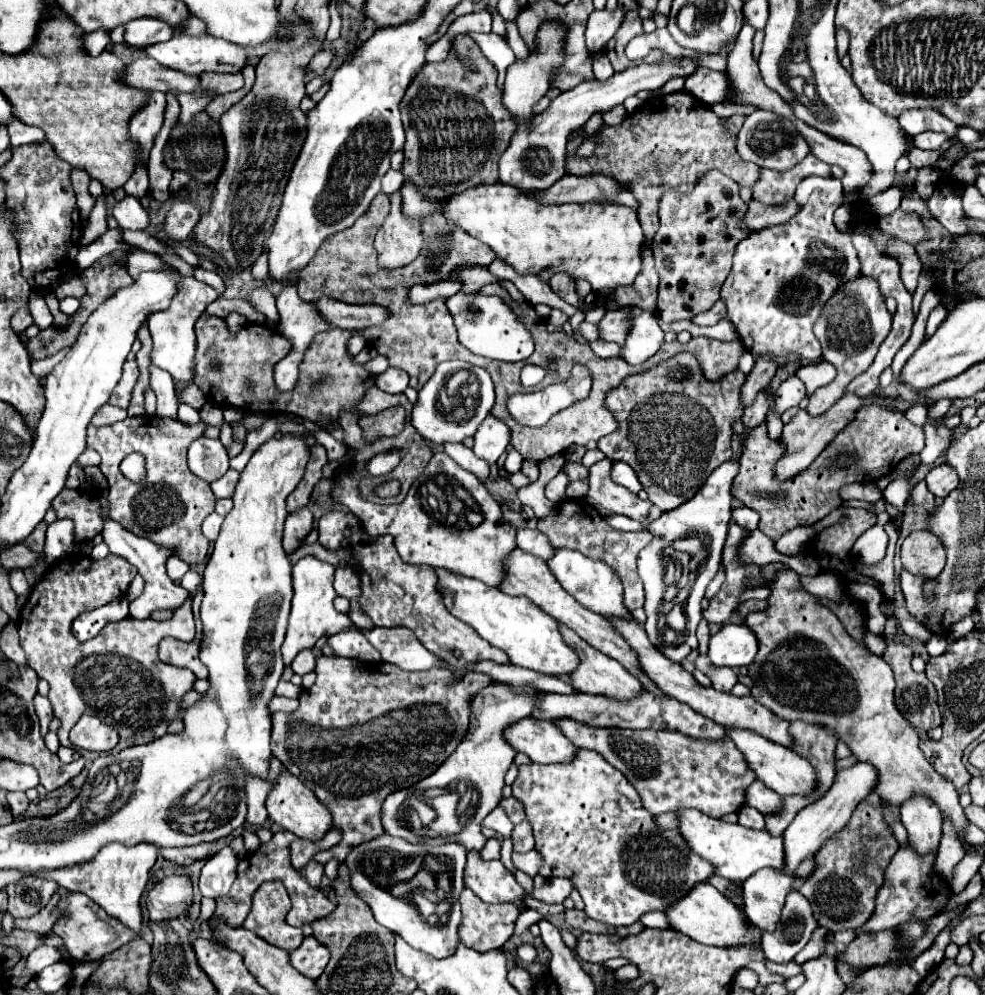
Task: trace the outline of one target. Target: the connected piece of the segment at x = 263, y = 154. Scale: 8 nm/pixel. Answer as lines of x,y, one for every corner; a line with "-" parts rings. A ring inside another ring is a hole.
279,41
277,53
263,57
257,65
253,89
219,119
227,143
227,163
213,187
211,211
195,227
195,241
221,253
231,269
243,271
255,263
277,219
291,167
307,131
307,115
299,103
305,97
307,63
317,51
319,47
313,43
297,49

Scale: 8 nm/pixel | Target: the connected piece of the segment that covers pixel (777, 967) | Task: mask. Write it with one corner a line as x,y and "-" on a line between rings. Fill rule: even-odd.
765,961
765,965
767,965
767,969
769,969
771,973
779,973
779,975
783,975
783,977
787,977
787,979
793,977
793,975
799,975
799,973
801,973
801,965
797,965
795,961
789,961
789,963

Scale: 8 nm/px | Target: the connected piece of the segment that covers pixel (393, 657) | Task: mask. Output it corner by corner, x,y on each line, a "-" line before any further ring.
373,627
371,631
363,631
371,645
381,653
383,663
393,663
405,671
423,671
431,667
445,667
441,659
431,655
413,631
407,627

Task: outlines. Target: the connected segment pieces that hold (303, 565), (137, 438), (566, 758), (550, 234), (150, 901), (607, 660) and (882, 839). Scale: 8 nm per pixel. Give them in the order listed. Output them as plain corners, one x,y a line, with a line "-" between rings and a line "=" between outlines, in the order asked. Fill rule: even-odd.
305,557
301,561
297,561
293,565
293,603
291,603
291,615
289,615
289,627
285,633
285,641
281,645
281,653
283,653
283,663
285,667
291,667
291,661
297,657
299,651
303,649
313,649
315,643
321,637
333,635
343,631
345,627
351,627
351,619
343,613
339,613
333,607
333,599
337,597
335,589
333,589
333,573
335,567
331,567
329,563
323,563
315,557
=
157,415
127,417
125,421
119,421
119,425
87,427
87,447
103,457
101,471
109,481
109,517
139,537
175,547
175,555
189,565
205,561
209,541
201,533
201,523
215,507
215,495
209,483
193,475
187,467
187,449
203,435
205,427
205,423
183,425
177,419
163,419
-
131,453
141,453
145,457
147,473
141,483
129,481
119,471
121,461
=
521,719
515,727
507,729
507,741
533,763
571,763
579,753
579,747
549,719
=
495,183
469,189
447,201
443,207
445,215
451,221
463,227
469,235
489,245
495,251
497,259
511,265
519,275
539,275
539,271
543,269
553,269
555,273
565,271
575,279
587,279
593,293
601,299
607,299
617,287
633,285
635,277
641,271
641,245
647,243
647,239
639,225
637,211
625,205
613,205
607,201
549,205
533,201
529,195
525,195
525,191
=
167,875
147,893
147,913
151,921
177,919
193,903
193,885
189,875
=
561,625
561,631
563,631
563,639
567,639
567,643
571,643
571,647
575,647
575,651
579,651
579,657
581,657
579,671
575,671
575,675
571,675
571,683
577,691
589,693
589,695
605,695
605,697
611,697
617,701
631,701
641,695
643,687
639,687
639,681
633,675
627,675
627,671
623,671
621,663
615,663
615,659
589,647
589,643
579,639
579,635
575,635
575,631
571,631
569,627
=
871,793
853,811
849,823
821,845
815,875
801,883
799,891
811,899
819,925
827,927
831,933
859,929
875,911
875,899
883,887
883,871
897,849
899,843
883,819
881,799
877,793

